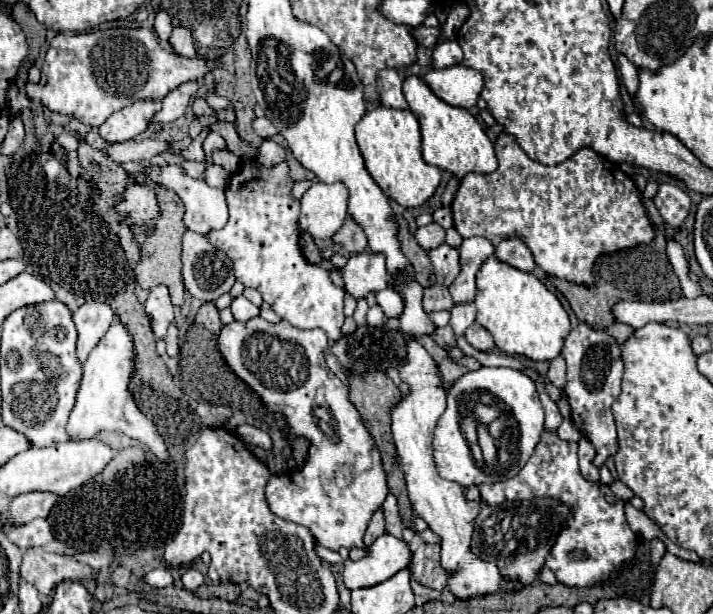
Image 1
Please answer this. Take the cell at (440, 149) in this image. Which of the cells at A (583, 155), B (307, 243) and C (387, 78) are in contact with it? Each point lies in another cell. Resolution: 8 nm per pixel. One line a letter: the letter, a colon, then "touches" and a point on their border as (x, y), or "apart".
A: touches (486, 173)
B: apart
C: touches (403, 93)

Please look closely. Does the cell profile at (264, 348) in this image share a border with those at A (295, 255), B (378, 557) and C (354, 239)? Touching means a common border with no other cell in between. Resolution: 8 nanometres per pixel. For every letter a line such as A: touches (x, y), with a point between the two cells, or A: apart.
A: touches (298, 327)
B: touches (394, 536)
C: apart

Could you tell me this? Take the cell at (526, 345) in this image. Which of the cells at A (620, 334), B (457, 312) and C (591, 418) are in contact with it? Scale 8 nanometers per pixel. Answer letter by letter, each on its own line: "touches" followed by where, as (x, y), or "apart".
A: apart
B: touches (476, 310)
C: touches (564, 341)

